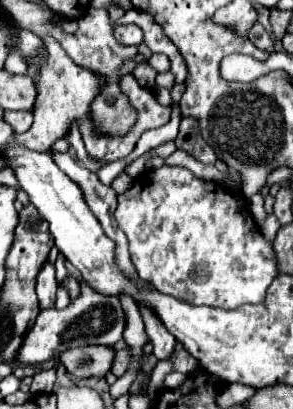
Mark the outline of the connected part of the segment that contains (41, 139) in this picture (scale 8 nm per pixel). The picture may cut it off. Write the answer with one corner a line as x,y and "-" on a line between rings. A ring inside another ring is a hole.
43,38
49,58
43,64
43,68
39,70
39,80
37,80
37,102
35,102
35,122
33,126
23,134
17,134
16,140
24,144
29,150
37,150
37,152
49,152
53,142
57,142
59,138
65,138
73,120
77,116
85,116
89,112
91,100
95,100
95,96
99,96
101,86
105,84
103,76
99,76
97,72
83,68
79,64
75,64
65,52
63,48
53,40
53,38

